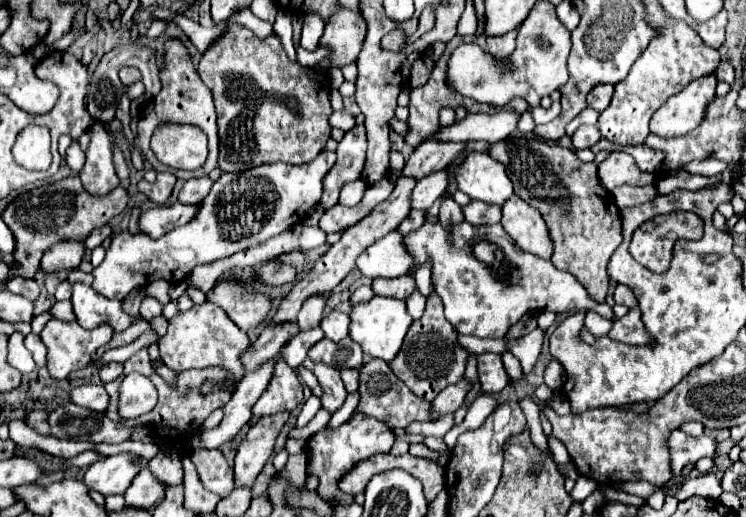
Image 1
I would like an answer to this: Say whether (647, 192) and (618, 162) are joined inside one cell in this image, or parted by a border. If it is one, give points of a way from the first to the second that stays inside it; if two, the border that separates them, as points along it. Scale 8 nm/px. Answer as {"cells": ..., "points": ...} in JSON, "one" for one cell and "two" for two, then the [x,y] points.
{"cells":"two","points":[[612,193],[613,189],[616,186],[621,186],[624,184],[634,186],[656,184]]}

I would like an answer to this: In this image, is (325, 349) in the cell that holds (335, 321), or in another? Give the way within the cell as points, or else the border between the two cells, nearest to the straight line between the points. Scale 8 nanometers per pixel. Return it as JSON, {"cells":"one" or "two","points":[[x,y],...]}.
{"cells":"two","points":[[325,338],[329,338],[331,339],[331,341],[338,343],[344,340],[345,337],[349,336]]}

